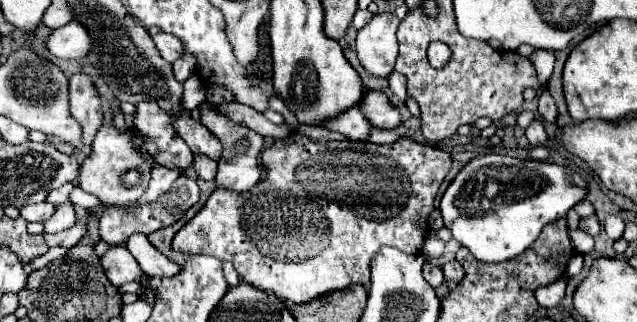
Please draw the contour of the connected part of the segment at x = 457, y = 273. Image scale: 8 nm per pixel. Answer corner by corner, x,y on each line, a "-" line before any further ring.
448,261
442,269
444,269
444,277
448,281
456,281
458,283
458,279
464,277
464,269
462,269
462,265
458,261

